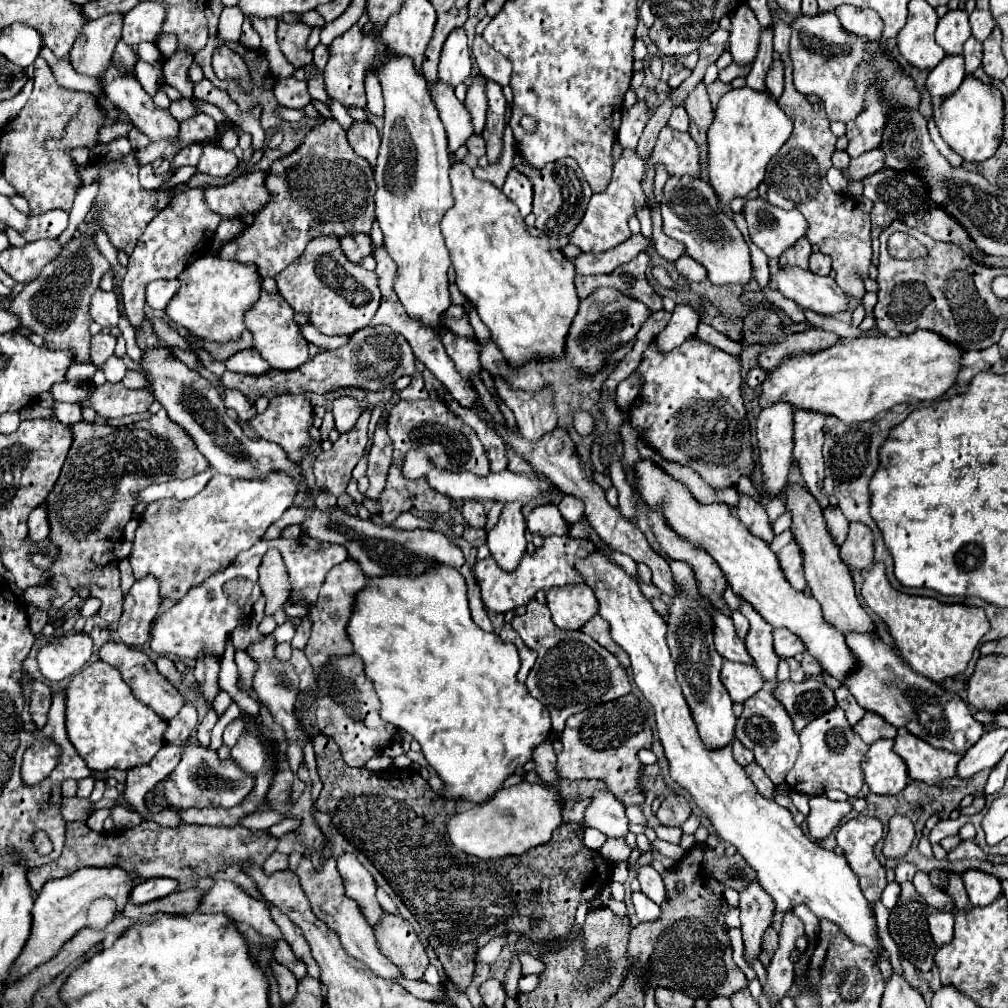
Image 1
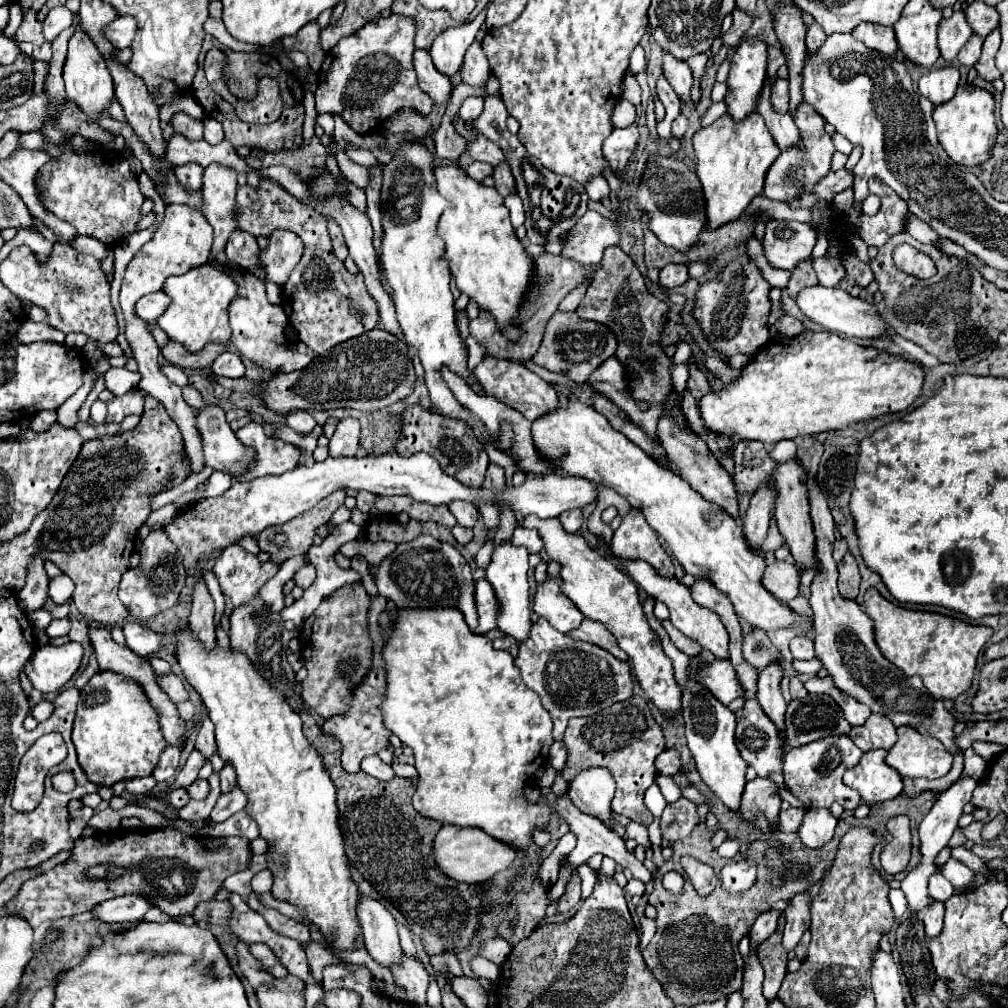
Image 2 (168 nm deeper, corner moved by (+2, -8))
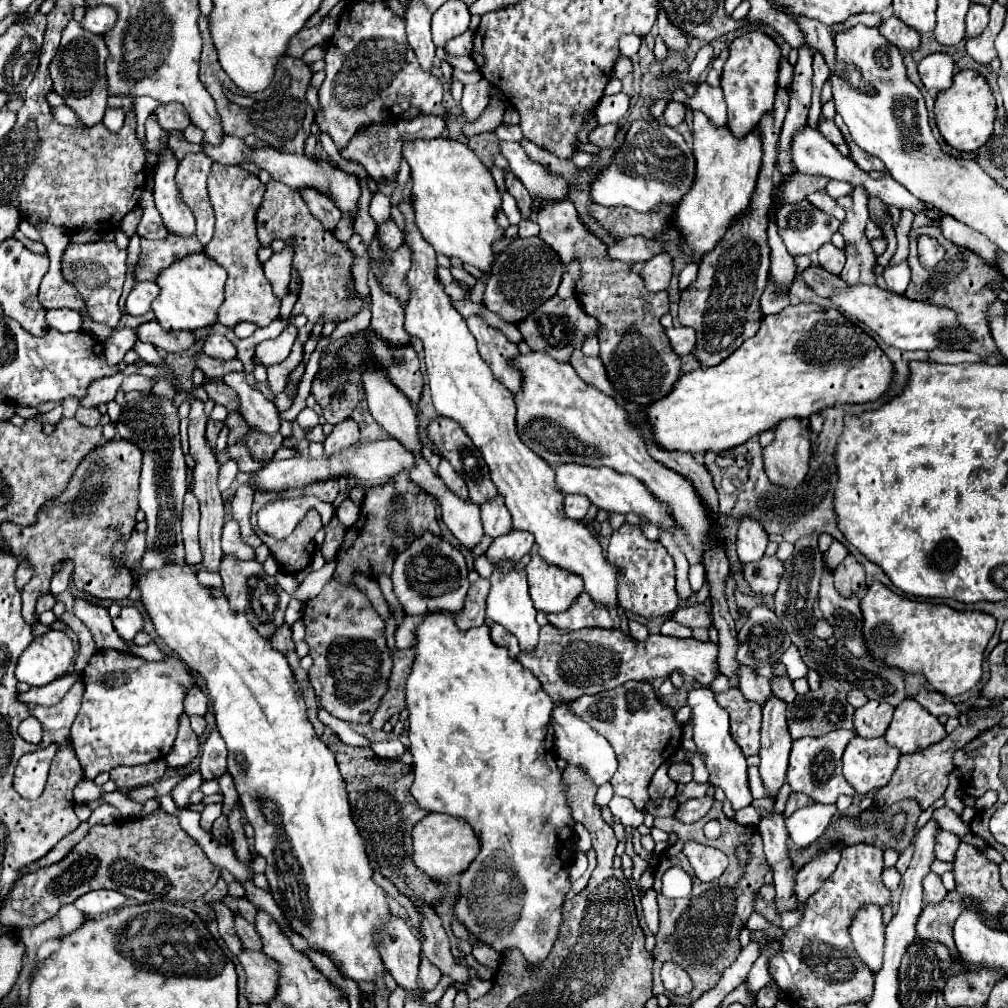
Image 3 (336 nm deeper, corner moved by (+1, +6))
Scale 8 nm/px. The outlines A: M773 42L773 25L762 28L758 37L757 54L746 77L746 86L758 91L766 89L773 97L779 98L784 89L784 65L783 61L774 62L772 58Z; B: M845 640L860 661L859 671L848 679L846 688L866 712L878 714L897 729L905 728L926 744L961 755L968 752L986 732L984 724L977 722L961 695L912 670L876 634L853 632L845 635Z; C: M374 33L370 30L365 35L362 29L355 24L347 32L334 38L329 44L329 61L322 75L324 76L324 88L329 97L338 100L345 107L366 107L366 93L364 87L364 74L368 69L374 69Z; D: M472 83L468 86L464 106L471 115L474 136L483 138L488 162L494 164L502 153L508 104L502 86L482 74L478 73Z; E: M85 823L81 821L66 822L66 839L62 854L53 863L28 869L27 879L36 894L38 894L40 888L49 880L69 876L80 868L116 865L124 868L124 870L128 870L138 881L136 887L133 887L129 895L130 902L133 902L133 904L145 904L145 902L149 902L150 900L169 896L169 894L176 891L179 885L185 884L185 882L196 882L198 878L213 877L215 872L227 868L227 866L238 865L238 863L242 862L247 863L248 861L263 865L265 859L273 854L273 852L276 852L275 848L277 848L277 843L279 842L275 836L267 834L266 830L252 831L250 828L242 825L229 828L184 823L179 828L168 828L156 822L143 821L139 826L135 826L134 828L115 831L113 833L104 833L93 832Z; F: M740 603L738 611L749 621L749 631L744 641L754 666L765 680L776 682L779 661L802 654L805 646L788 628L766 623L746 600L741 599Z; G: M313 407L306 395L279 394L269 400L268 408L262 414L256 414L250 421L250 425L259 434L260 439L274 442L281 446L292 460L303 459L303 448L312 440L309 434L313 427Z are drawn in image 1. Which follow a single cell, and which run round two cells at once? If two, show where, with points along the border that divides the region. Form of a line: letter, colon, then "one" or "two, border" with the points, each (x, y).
A: two, border (775, 63), (765, 73), (763, 83), (766, 88)
B: one
C: one
D: two, border (484, 78), (483, 88), (487, 106), (482, 136)
E: two, border (138, 881), (144, 878), (163, 876), (173, 877), (179, 884)
F: two, border (774, 627), (771, 630), (772, 647), (782, 658)
G: one

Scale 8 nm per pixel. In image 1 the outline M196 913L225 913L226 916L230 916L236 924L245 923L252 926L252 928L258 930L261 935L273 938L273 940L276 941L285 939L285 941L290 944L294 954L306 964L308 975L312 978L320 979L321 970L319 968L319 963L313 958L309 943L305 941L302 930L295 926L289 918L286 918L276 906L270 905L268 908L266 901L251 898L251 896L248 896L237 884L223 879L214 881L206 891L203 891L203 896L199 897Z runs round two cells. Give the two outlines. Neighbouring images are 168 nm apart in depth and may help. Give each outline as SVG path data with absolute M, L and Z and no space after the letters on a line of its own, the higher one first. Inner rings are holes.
M219 879L214 881L203 896L199 897L196 913L225 913L236 924L245 923L273 940L283 939L279 926L275 924L266 901L248 896L237 884Z
M270 905L270 914L275 924L279 926L283 934L283 939L290 944L294 954L306 964L308 975L312 978L320 979L321 970L319 963L313 958L309 943L305 941L302 930L295 926L289 918L286 918L276 906Z

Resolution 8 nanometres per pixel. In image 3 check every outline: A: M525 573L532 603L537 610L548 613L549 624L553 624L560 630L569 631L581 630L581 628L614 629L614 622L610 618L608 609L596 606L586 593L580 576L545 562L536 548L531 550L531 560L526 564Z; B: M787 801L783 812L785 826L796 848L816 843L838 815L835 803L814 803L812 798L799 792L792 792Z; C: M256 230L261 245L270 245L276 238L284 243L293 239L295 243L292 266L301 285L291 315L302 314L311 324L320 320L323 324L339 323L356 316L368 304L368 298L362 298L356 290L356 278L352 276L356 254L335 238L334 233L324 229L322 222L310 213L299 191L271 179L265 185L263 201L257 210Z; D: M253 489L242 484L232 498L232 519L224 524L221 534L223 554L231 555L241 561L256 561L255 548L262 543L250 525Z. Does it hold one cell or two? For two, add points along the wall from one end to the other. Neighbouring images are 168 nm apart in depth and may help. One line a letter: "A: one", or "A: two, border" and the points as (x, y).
A: two, border (584, 591), (565, 610), (548, 614)
B: two, border (813, 803), (796, 809), (785, 818)
C: one
D: two, border (232, 519), (238, 525), (241, 537), (254, 548)

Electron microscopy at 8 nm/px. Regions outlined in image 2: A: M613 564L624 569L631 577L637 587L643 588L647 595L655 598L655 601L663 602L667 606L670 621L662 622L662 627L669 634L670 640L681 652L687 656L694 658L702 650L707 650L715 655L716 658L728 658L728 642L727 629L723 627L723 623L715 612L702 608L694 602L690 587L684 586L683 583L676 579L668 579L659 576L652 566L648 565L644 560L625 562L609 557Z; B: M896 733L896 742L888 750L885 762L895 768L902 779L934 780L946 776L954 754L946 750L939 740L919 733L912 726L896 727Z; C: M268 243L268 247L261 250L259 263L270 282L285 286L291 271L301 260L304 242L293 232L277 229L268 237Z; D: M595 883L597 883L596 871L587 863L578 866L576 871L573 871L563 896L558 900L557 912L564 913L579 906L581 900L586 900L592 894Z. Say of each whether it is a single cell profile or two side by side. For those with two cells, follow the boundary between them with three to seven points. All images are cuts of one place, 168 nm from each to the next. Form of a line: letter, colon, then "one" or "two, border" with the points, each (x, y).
A: two, border (670, 620), (685, 635), (704, 649)
B: one
C: one
D: two, border (575, 871), (580, 878), (581, 899)

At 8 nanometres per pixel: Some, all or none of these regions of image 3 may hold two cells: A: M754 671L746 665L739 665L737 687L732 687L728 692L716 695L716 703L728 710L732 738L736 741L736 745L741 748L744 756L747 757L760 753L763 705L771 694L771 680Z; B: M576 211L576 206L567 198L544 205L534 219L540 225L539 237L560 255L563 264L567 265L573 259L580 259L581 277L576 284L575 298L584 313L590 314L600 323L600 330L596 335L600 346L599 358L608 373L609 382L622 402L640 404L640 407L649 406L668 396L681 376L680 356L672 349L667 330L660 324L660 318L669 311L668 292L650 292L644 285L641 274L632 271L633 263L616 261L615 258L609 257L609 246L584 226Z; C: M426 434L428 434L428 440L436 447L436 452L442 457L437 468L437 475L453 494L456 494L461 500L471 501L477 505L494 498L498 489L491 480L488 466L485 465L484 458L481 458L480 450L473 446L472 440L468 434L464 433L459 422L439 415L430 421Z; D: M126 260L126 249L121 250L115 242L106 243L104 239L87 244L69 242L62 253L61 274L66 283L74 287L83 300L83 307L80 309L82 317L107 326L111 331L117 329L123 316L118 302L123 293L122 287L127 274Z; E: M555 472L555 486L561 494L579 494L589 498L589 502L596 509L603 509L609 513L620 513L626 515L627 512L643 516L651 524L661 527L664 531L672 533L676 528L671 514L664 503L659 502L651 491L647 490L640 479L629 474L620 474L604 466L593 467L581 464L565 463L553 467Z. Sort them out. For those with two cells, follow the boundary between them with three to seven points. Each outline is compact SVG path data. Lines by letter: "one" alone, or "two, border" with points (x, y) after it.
A: two, border (737, 687), (748, 700), (753, 700), (762, 705)
B: one
C: two, border (442, 459), (446, 460), (455, 469), (465, 483), (469, 500)
D: one
E: one

